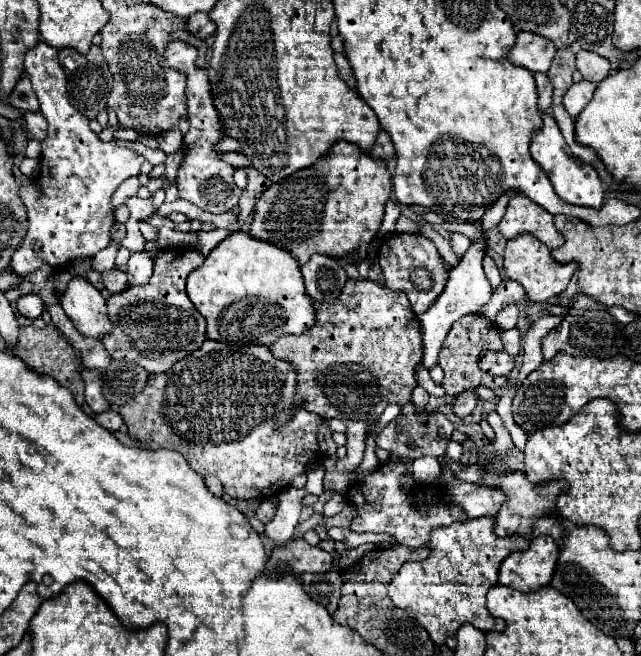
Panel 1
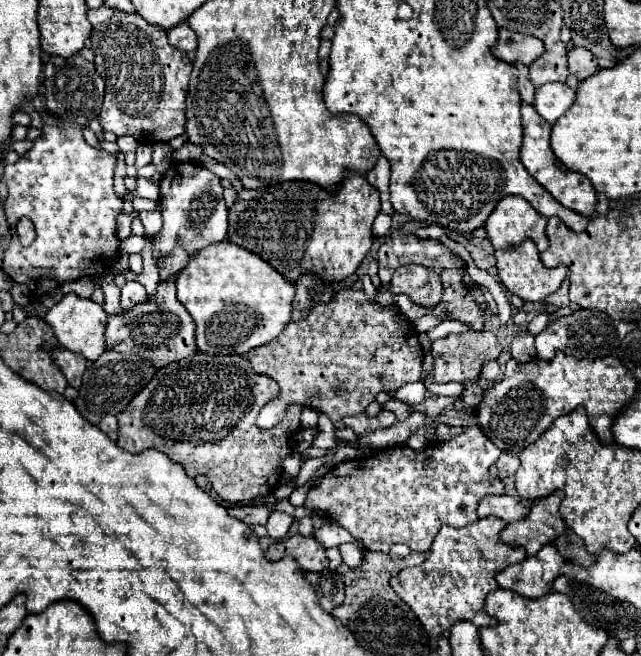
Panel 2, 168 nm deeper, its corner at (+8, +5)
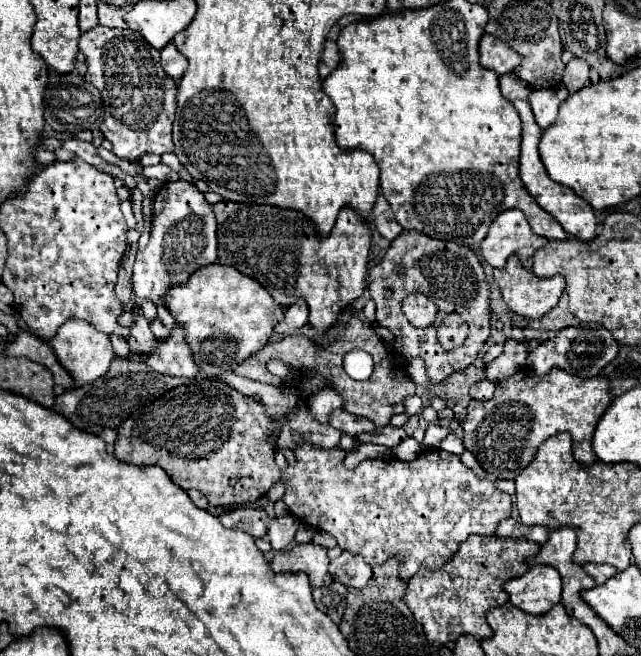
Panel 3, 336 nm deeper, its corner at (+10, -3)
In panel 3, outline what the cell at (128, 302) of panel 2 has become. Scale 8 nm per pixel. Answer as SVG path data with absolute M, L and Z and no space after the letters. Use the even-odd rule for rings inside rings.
M134 310L134 326L130 330L132 334L128 338L128 344L130 344L132 354L148 356L150 352L154 352L154 348L158 348L158 342L150 332L150 324L146 322L140 310Z

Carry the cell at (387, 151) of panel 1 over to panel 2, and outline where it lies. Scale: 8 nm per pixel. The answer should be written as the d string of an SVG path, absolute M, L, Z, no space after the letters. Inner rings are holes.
M380 156L378 162L374 164L374 168L370 168L366 172L366 180L376 186L380 190L380 198L382 198L382 212L386 214L394 214L394 208L388 200L388 178L390 178L390 164L386 156Z

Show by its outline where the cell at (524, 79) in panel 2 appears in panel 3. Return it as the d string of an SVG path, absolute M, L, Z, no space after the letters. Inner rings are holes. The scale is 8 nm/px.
M502 74L500 76L500 92L508 100L516 100L516 98L528 100L530 88L526 88L526 84L522 84L522 80L518 80L518 76L514 76L514 74Z

